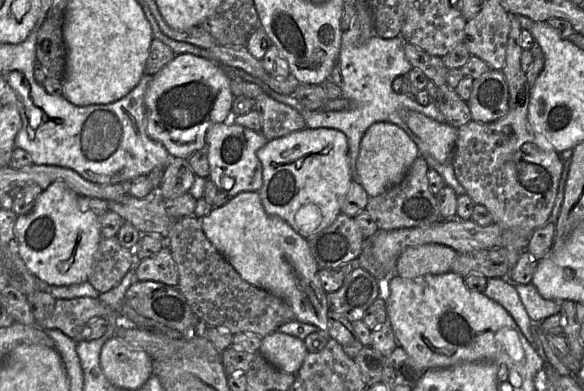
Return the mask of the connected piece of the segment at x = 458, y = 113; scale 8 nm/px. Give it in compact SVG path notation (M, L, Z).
M446 84L438 87L436 98L432 102L444 115L446 123L455 128L462 127L472 120L468 103Z

